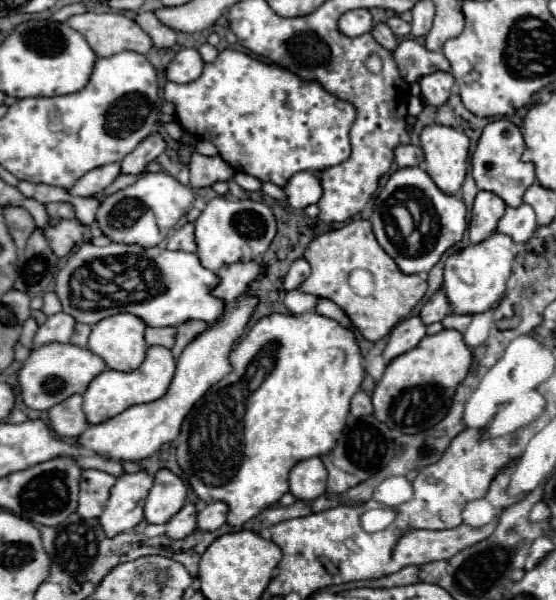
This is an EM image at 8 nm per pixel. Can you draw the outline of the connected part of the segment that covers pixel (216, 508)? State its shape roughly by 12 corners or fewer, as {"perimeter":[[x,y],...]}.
{"perimeter":[[228,505],[198,507],[198,529],[214,531],[226,523]]}

